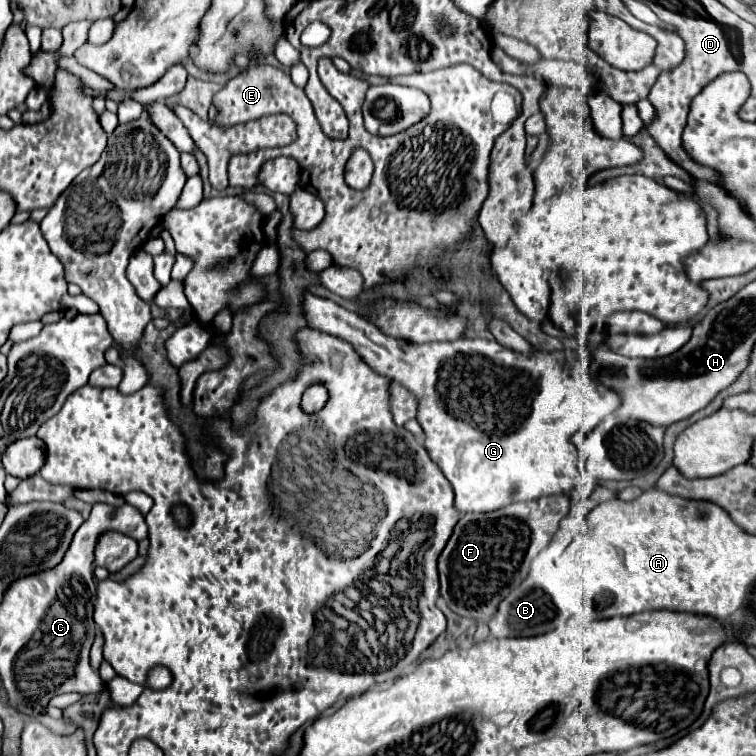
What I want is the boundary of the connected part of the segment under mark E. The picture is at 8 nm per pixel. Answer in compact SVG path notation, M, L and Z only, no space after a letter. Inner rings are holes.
M327 57L319 59L319 77L329 95L337 99L347 113L349 137L343 141L325 137L305 91L297 87L283 69L265 63L251 65L247 71L229 79L227 85L213 95L213 107L217 109L213 123L219 127L233 127L271 113L287 113L295 119L299 131L295 143L233 155L228 165L229 185L249 190L260 184L257 173L265 161L279 156L293 157L303 171L303 179L309 179L309 185L325 203L325 217L315 229L291 229L295 243L307 253L325 249L331 253L333 263L357 269L363 275L367 289L387 277L401 275L407 267L419 261L429 261L445 245L461 241L463 235L469 233L471 219L479 213L489 193L487 169L493 141L509 127L509 123L499 123L493 117L491 101L495 93L501 91L513 95L519 109L521 93L507 83L489 81L469 65L391 77L391 83L425 91L431 101L431 111L421 123L415 123L397 135L377 137L363 127L361 117L363 95L359 93L359 87L369 87L369 83L349 73L341 73ZM359 147L365 149L375 163L373 179L369 187L361 191L345 183L347 155Z

